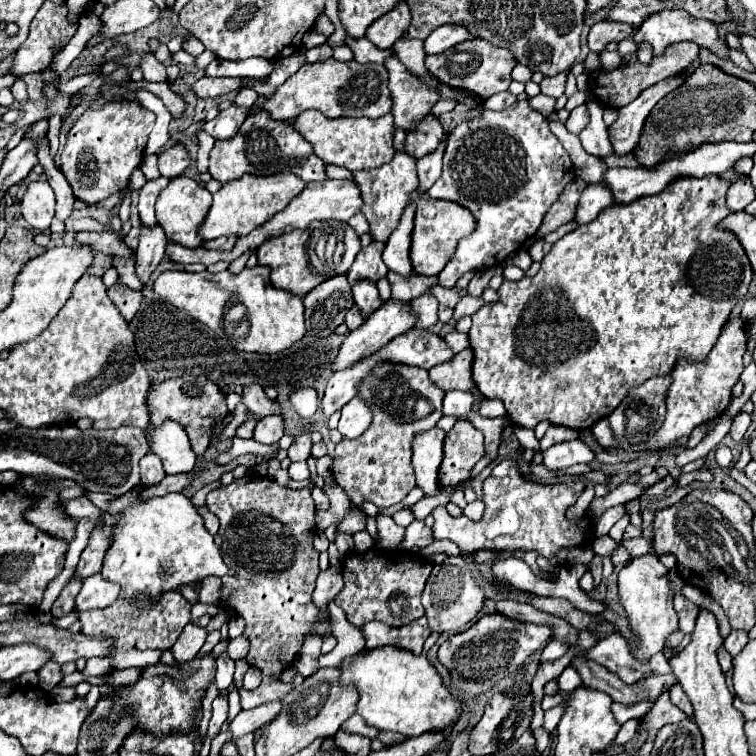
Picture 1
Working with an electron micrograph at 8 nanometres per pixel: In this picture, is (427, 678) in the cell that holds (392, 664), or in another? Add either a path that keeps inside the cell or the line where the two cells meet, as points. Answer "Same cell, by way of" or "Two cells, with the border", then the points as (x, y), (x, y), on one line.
Same cell, by way of (406, 681)

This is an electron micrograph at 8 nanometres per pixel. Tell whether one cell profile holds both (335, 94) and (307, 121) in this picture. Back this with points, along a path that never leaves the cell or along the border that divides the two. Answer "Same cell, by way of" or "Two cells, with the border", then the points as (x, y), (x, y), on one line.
Two cells, with the border (293, 120), (302, 112), (311, 109), (319, 110), (328, 118), (335, 119), (341, 117), (378, 119), (391, 113)

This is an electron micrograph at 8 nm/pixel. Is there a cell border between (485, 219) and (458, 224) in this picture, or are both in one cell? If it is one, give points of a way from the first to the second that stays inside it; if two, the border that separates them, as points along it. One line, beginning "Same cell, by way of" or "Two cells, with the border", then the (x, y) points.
Two cells, with the border (427, 193), (432, 198), (449, 200), (464, 206), (464, 208), (467, 208), (472, 213), (475, 220), (474, 231), (458, 242), (454, 257), (438, 275)

